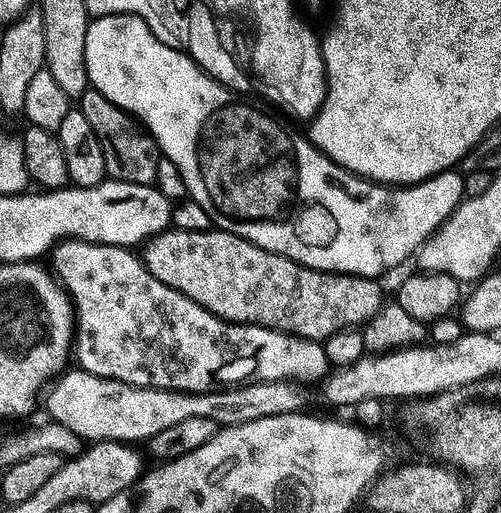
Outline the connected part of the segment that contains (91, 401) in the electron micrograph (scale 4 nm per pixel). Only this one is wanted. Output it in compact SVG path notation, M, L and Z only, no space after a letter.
M80 370L66 371L50 390L47 398L49 416L91 444L145 444L164 430L177 426L179 422L187 422L197 414L197 393L132 387L121 380L101 379Z

